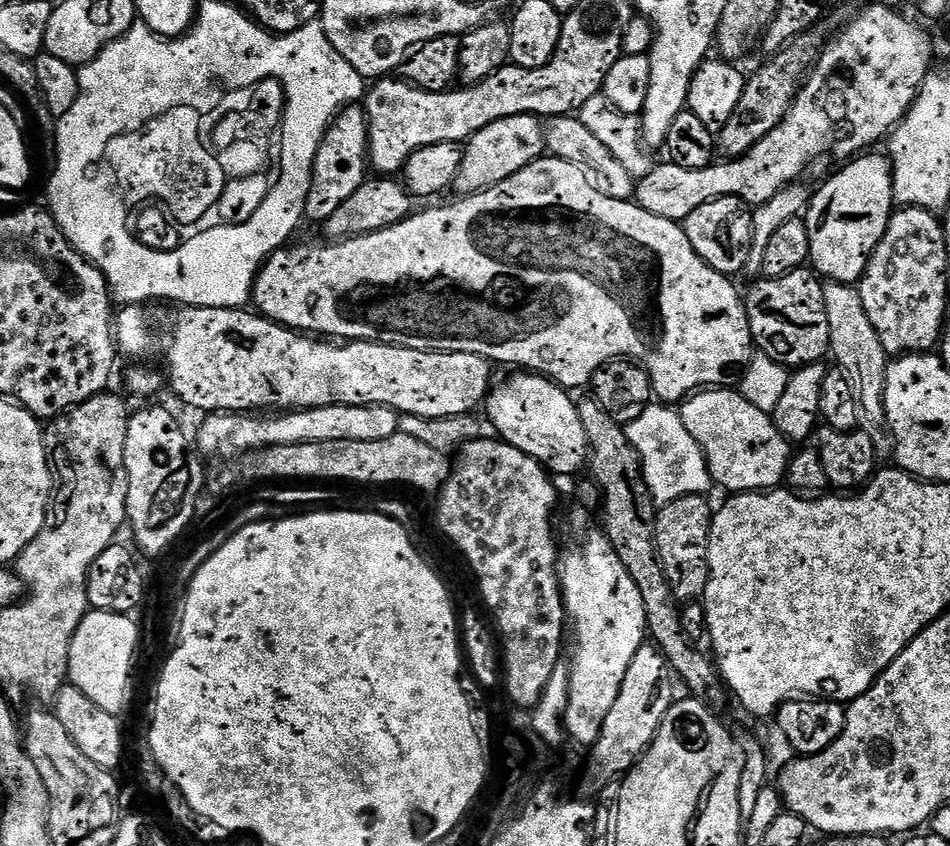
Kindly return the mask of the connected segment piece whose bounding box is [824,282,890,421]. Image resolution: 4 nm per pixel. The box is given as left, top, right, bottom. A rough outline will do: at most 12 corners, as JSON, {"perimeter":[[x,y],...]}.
{"perimeter":[[824,284],[831,355],[883,421],[890,357],[859,287]]}

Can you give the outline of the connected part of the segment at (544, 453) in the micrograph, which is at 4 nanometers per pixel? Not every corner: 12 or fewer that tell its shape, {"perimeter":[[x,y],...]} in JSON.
{"perimeter":[[546,376],[493,387],[505,444],[557,477],[590,453],[577,401]]}

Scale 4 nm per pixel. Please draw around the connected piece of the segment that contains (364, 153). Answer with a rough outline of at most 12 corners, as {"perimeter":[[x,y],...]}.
{"perimeter":[[343,108],[312,167],[304,220],[316,226],[369,175],[368,115]]}

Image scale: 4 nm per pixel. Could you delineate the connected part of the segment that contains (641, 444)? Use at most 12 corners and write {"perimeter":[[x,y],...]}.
{"perimeter":[[654,402],[626,431],[663,506],[714,481],[679,413]]}

